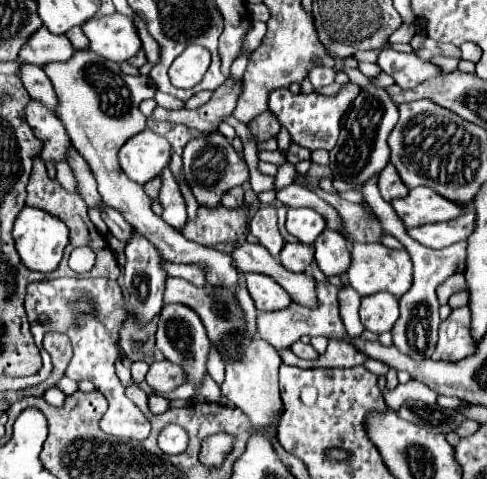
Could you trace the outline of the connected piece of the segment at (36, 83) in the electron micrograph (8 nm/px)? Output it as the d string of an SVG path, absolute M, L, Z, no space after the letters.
M20 62L18 76L20 76L24 88L28 90L28 94L34 100L40 100L50 110L56 110L56 94L54 94L54 88L50 86L48 76L44 74L42 68L32 66L32 64L26 64L26 62Z

